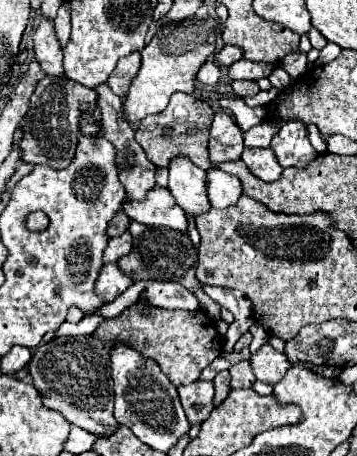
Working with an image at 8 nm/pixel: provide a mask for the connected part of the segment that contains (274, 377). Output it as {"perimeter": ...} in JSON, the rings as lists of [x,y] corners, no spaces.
{"perimeter":[[[265,343],[255,355],[251,355],[251,367],[259,381],[275,385],[285,377],[291,365],[283,353],[277,353],[269,343]]]}

